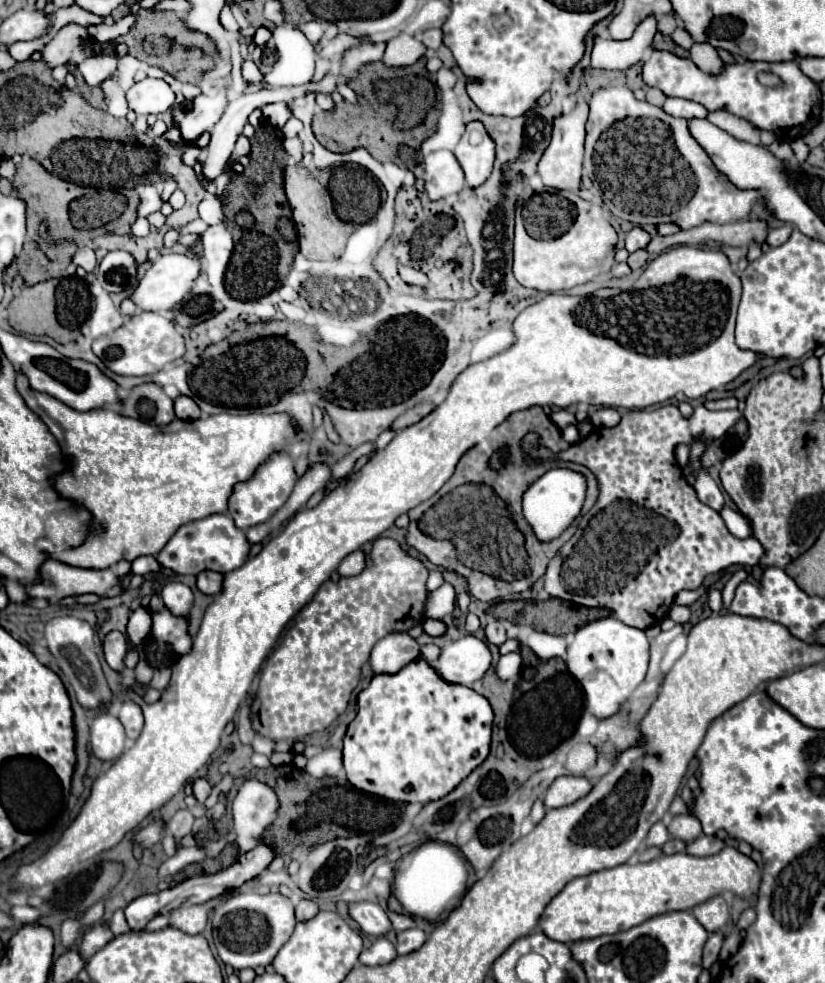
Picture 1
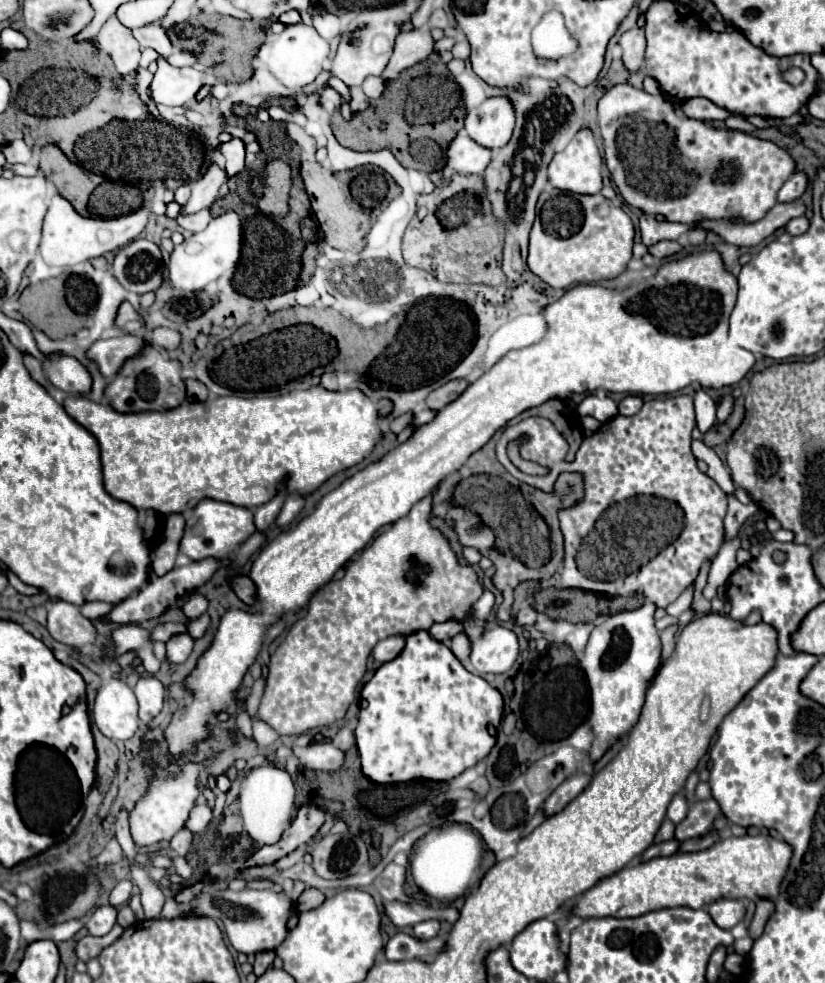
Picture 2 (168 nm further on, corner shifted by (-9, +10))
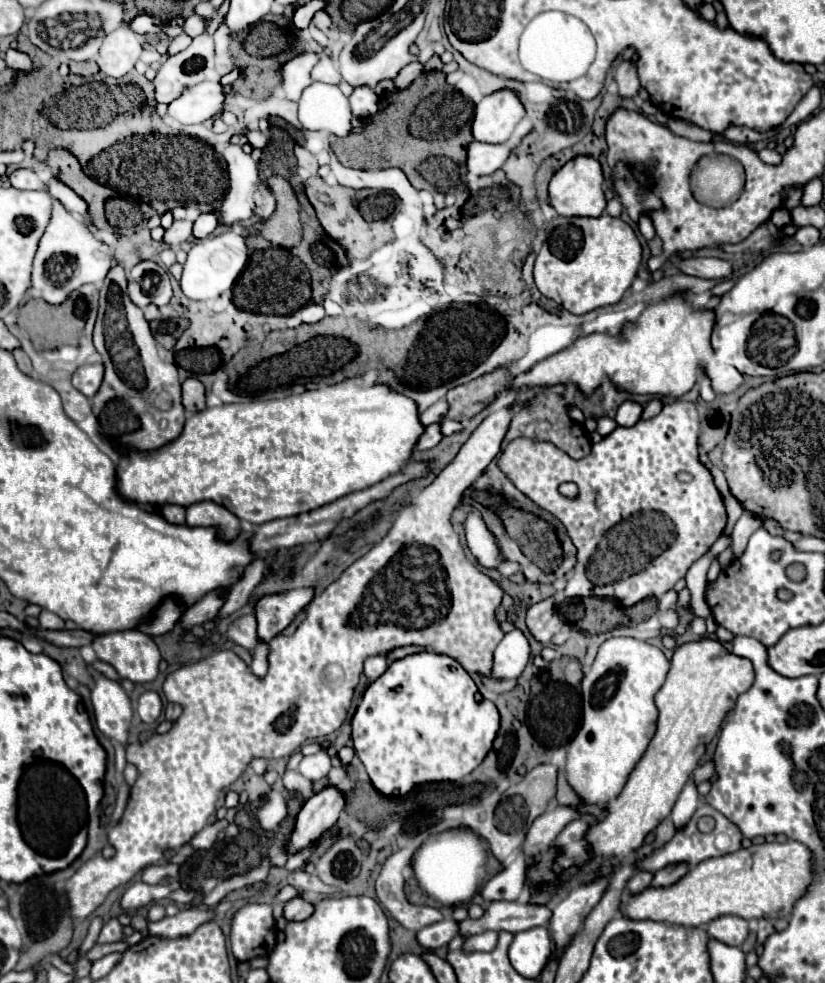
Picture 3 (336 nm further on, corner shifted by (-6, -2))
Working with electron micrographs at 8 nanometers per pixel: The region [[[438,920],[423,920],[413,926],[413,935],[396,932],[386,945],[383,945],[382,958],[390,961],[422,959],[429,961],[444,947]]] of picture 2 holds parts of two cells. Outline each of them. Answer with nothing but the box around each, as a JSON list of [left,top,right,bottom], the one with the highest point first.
[[413,920,443,940],[381,932,444,961]]

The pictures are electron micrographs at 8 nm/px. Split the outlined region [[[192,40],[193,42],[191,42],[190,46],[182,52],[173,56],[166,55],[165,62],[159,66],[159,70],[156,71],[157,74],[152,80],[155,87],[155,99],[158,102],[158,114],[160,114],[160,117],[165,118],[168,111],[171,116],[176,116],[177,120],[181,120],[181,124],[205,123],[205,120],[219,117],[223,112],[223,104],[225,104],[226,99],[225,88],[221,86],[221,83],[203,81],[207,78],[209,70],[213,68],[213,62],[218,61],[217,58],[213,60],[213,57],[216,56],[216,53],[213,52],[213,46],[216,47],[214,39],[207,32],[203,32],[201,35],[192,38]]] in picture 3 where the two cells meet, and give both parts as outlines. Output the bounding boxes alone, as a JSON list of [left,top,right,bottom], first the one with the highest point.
[[152,32,217,118],[167,82,226,124]]

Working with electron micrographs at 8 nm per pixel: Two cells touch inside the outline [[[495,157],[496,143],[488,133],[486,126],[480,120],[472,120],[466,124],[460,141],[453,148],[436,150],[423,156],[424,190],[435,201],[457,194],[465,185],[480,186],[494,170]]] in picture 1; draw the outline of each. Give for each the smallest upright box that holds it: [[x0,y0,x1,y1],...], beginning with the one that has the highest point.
[[452,120,496,187],[423,149,466,200]]

